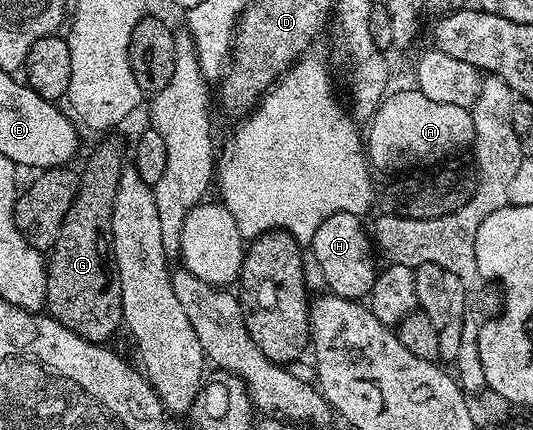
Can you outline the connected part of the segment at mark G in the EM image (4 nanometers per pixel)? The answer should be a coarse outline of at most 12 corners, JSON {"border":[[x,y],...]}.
{"border":[[104,141],[46,261],[46,309],[97,343],[121,328],[112,216],[126,157]]}

